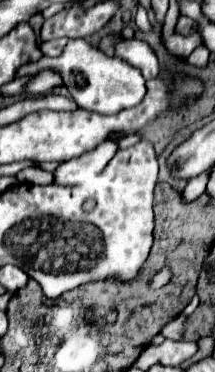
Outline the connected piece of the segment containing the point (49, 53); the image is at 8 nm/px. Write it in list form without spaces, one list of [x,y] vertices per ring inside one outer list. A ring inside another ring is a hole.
[[[56,39],[56,41],[48,41],[48,43],[40,43],[40,49],[46,57],[58,57],[66,43],[68,43],[68,39]]]

